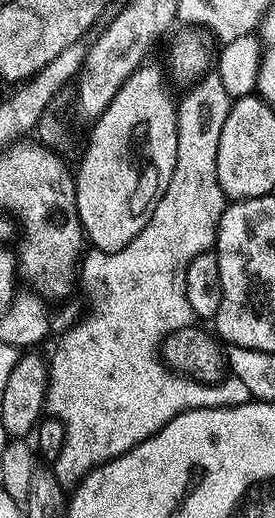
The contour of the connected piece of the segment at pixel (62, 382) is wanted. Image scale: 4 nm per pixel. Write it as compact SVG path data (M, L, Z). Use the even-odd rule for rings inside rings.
M216 73L206 74L186 93L188 95L183 100L180 98L177 103L177 165L173 169L173 177L169 177L169 189L165 189L161 201L157 201L157 209L153 209L153 217L149 217L149 225L145 225L145 229L141 229L141 233L137 233L137 237L133 237L133 241L129 241L129 245L125 245L125 249L121 249L117 253L104 253L91 249L84 254L81 260L81 283L82 286L83 283L87 286L87 299L91 302L91 308L88 309L87 316L76 327L69 328L60 337L59 348L52 353L51 359L49 357L50 379L47 382L45 407L54 418L59 419L64 425L64 444L61 445L60 455L53 460L53 470L59 482L67 489L74 488L79 480L85 478L94 467L100 467L103 463L109 463L112 459L119 458L120 455L133 449L141 441L156 435L165 424L173 421L173 417L177 417L181 413L206 407L240 407L252 402L249 388L234 377L227 377L213 384L198 383L196 379L189 379L172 371L161 358L161 348L166 339L177 329L192 326L193 316L189 297L185 297L185 273L188 272L189 261L193 261L193 257L214 248L215 234L219 232L219 222L225 206L225 196L217 181L217 145L221 141L221 125L225 125L225 117L229 117L233 98L225 91L224 86L221 85L221 77Z

